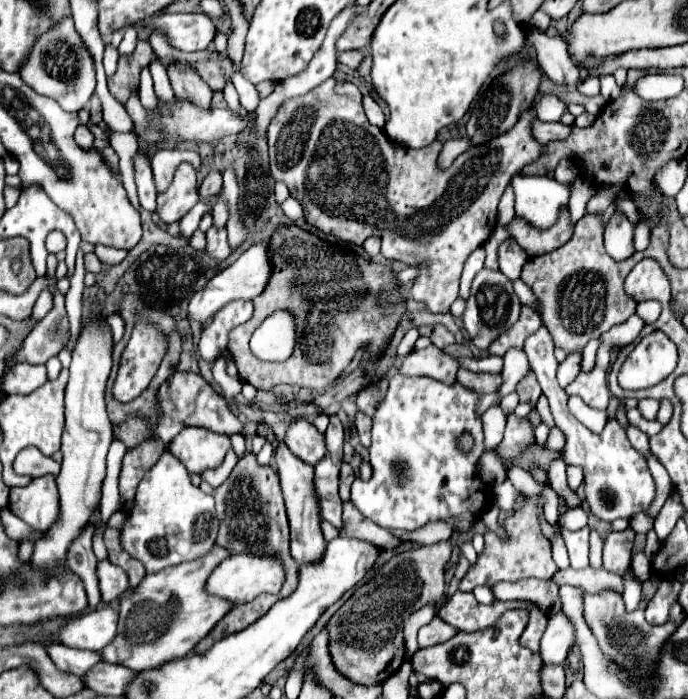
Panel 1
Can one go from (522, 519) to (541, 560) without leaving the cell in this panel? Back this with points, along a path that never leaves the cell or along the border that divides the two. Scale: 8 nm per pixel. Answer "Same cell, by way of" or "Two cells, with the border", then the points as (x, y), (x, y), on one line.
Same cell, by way of (530, 540)

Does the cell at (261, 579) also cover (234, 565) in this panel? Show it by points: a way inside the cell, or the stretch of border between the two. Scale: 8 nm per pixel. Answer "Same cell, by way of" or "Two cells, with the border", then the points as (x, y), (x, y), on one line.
Same cell, by way of (248, 570)

